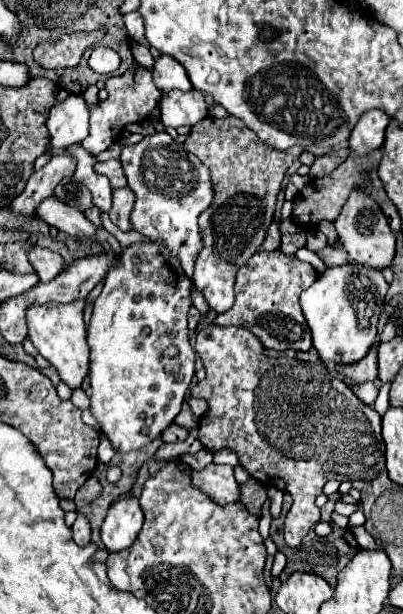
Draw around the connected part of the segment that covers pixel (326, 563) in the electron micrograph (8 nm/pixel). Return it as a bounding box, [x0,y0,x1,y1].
[270,494,360,586]

